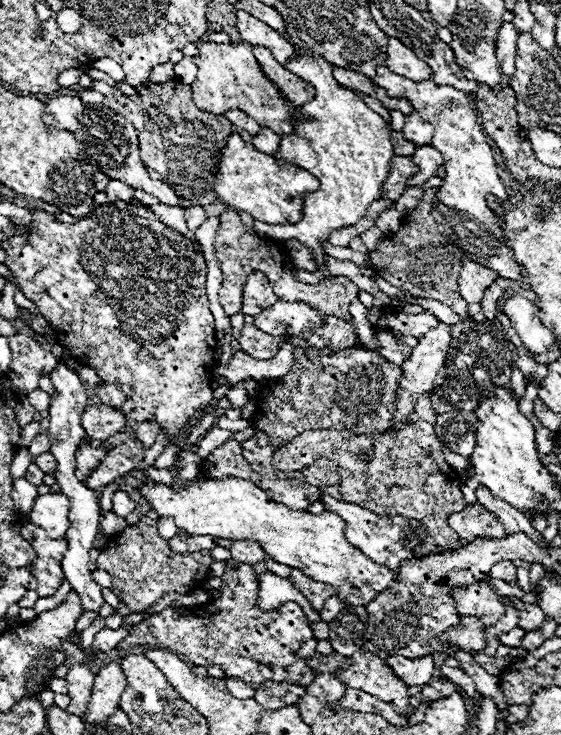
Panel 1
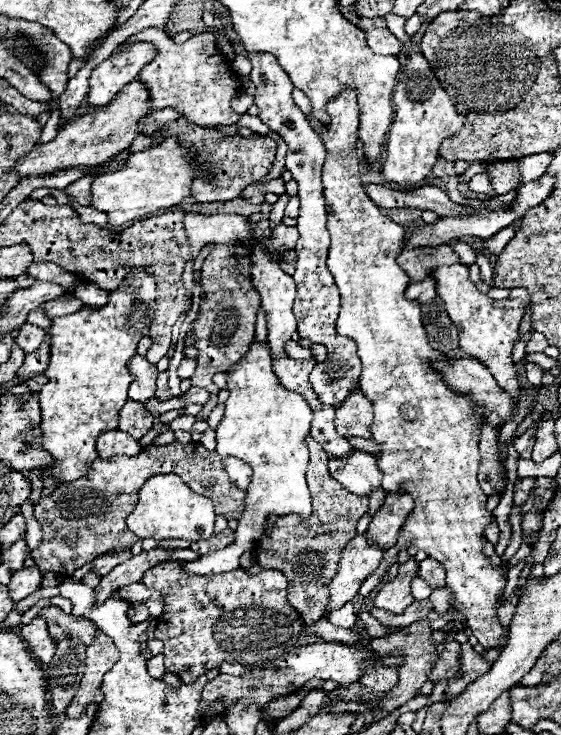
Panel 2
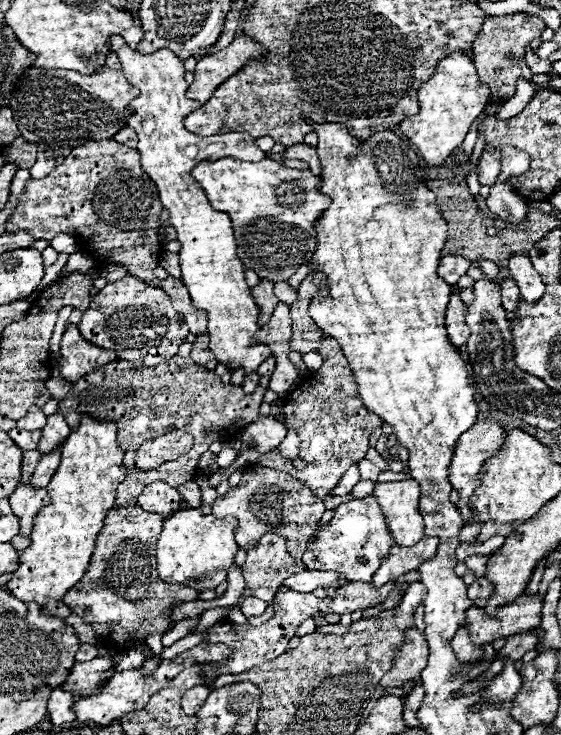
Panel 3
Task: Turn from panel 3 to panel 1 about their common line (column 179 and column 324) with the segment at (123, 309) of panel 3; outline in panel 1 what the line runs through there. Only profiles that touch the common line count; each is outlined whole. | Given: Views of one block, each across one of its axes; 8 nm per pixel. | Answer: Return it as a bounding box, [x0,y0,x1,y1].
[254,302,358,352]

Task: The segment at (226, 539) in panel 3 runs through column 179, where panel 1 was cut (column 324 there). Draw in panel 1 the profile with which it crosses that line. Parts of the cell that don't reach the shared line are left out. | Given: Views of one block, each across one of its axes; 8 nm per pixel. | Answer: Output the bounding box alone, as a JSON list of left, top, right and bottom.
[140,476,396,606]

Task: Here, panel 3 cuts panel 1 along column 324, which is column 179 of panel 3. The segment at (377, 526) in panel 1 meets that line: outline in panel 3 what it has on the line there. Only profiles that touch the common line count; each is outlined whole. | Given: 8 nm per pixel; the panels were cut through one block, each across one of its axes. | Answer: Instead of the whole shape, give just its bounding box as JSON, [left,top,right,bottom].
[138,482,184,518]

